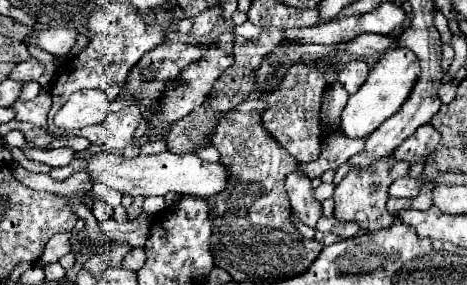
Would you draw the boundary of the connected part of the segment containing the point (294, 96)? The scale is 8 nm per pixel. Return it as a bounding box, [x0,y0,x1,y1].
[262,62,326,162]

